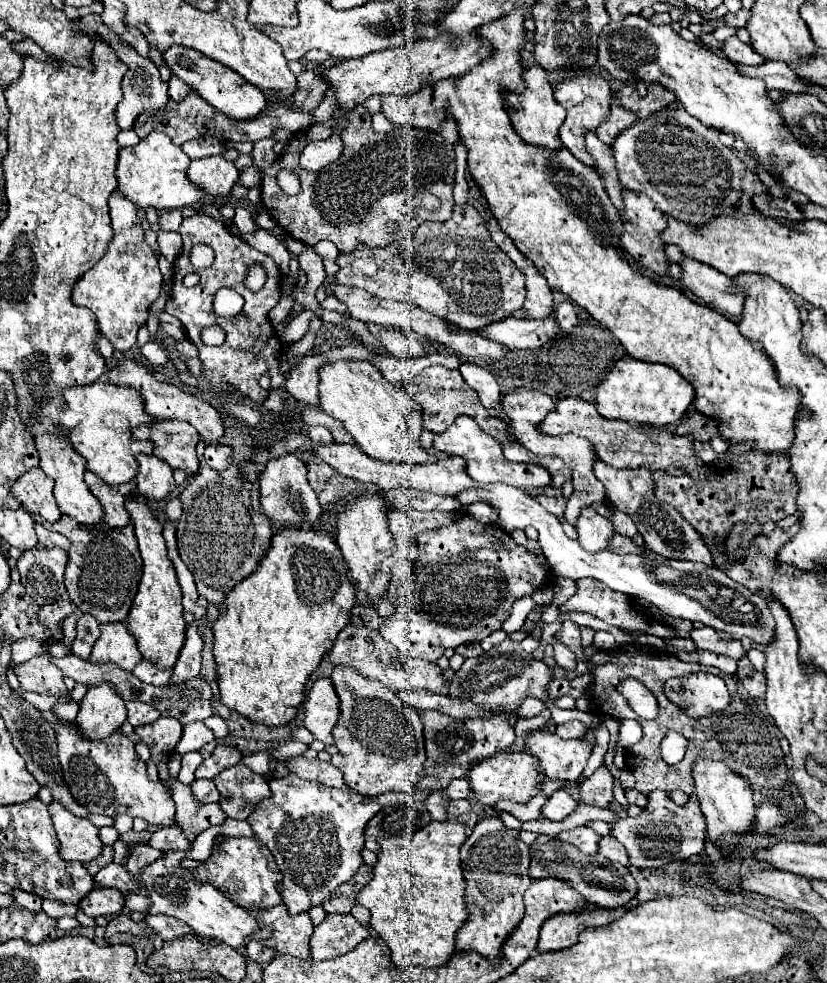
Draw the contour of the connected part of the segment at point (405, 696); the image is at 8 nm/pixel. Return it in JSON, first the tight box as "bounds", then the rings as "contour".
{"bounds":[399,689,441,711],"contour":[[[427,689],[401,691],[399,697],[401,697],[407,705],[415,707],[417,711],[425,711],[425,709],[437,709],[437,711],[441,711],[441,695],[431,693],[431,691],[427,691]]]}

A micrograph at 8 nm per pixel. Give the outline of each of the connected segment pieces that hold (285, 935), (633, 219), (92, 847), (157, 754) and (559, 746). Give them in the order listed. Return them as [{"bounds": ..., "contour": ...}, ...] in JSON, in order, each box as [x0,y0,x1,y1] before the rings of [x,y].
[{"bounds":[249,903,313,959],"contour":[[[281,903],[271,909],[249,911],[249,915],[255,917],[259,923],[259,931],[253,933],[251,939],[299,959],[311,957],[309,935],[313,933],[313,923],[307,913],[289,915],[287,907]]]},{"bounds":[619,189,667,275],"contour":[[[623,189],[623,203],[625,207],[619,211],[621,215],[621,221],[623,221],[623,233],[621,233],[621,247],[635,259],[639,261],[643,267],[659,273],[659,275],[665,275],[667,269],[665,269],[665,263],[667,263],[667,257],[665,257],[665,251],[663,251],[663,243],[659,239],[659,233],[661,229],[665,229],[667,221],[665,221],[665,215],[655,209],[655,203],[651,199],[647,199],[647,195],[641,195],[641,193],[635,193],[635,191],[629,191],[629,189]]]},{"bounds":[49,801,103,863],"contour":[[[53,801],[49,805],[49,815],[61,843],[61,859],[87,863],[101,853],[103,843],[99,839],[99,827],[95,827],[89,819],[73,815],[59,801]]]},{"bounds":[135,717,181,765],"contour":[[[161,717],[151,725],[135,727],[135,733],[141,737],[141,741],[151,751],[151,761],[157,765],[165,757],[171,757],[175,751],[177,741],[181,739],[181,723],[171,717]]]},{"bounds":[525,731,593,783],"contour":[[[533,731],[525,737],[525,747],[539,759],[539,767],[549,779],[575,783],[585,769],[593,743],[587,739],[565,741],[549,731]]]}]

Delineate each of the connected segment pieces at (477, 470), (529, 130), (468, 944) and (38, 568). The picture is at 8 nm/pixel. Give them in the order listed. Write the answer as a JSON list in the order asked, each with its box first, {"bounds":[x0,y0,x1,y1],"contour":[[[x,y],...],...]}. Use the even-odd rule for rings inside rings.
[{"bounds":[433,417,551,489],"contour":[[[461,417],[457,419],[447,431],[443,433],[437,433],[435,435],[435,441],[433,441],[433,447],[437,451],[443,451],[447,455],[459,455],[467,461],[467,475],[481,483],[481,485],[487,485],[487,483],[497,483],[497,481],[503,481],[503,483],[509,483],[513,487],[519,487],[519,489],[531,489],[531,487],[543,487],[551,481],[551,475],[541,467],[541,465],[533,465],[533,471],[529,471],[529,465],[525,463],[511,463],[503,457],[503,451],[501,451],[501,445],[495,437],[491,437],[489,433],[485,433],[473,419],[469,417]]]},{"bounds":[505,67,565,151],"contour":[[[531,67],[523,71],[523,79],[527,83],[527,89],[519,95],[511,93],[505,95],[505,109],[511,117],[513,129],[515,133],[529,145],[541,147],[541,149],[551,149],[551,151],[559,151],[563,149],[563,143],[559,139],[559,127],[565,119],[565,109],[561,107],[561,103],[553,97],[553,89],[547,81],[547,73],[541,67]]]},{"bounds":[457,817,531,963],"contour":[[[483,817],[461,847],[461,867],[467,883],[465,907],[469,919],[457,931],[457,949],[479,951],[497,963],[501,959],[501,943],[525,913],[523,893],[531,885],[527,875],[529,845],[521,841],[519,831],[507,829],[499,817]]]},{"bounds":[17,547,67,603],"contour":[[[59,547],[23,551],[17,561],[21,583],[29,597],[39,603],[55,603],[65,595],[63,571],[67,565],[67,551]]]}]

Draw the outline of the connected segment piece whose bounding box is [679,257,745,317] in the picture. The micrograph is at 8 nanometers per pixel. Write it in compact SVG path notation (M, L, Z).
M685 257L681 263L681 283L693 291L709 307L721 309L725 315L741 315L745 293L729 285L729 277L713 267Z

